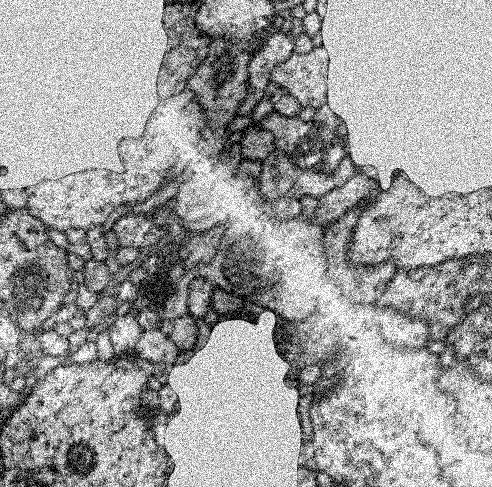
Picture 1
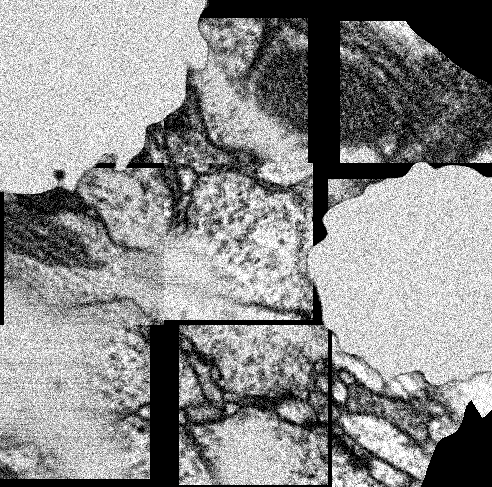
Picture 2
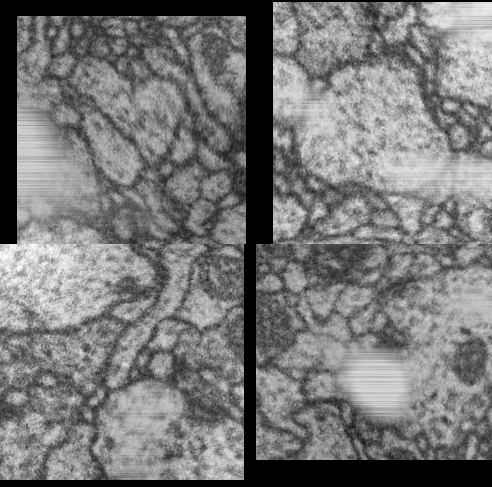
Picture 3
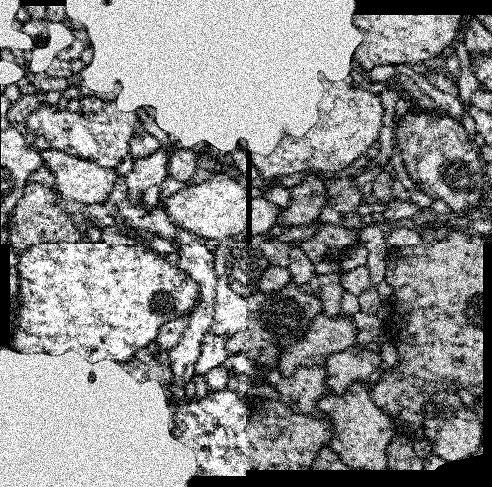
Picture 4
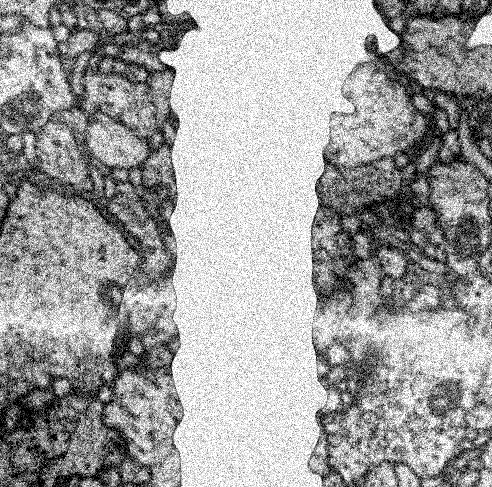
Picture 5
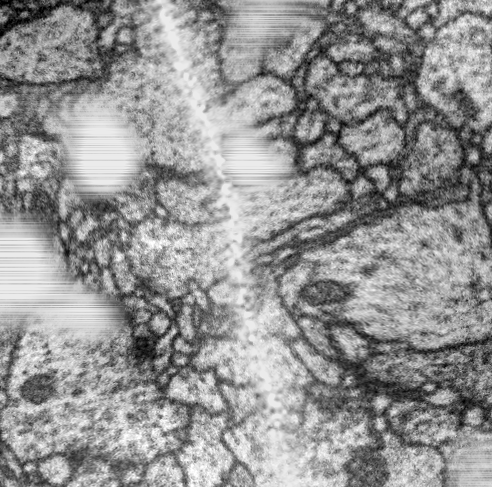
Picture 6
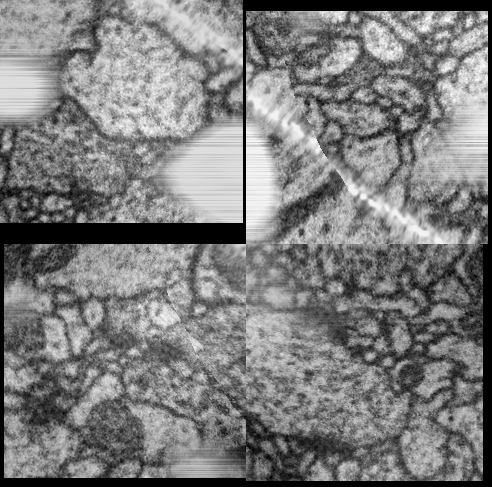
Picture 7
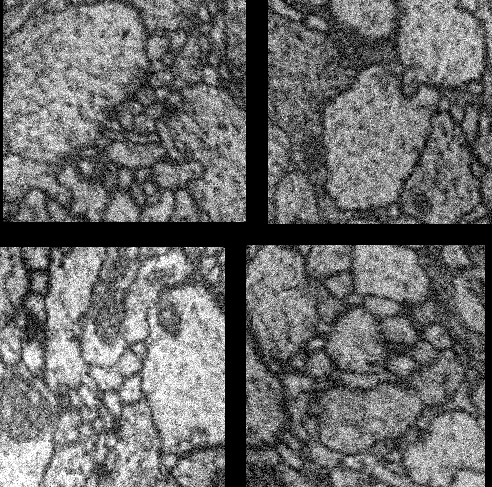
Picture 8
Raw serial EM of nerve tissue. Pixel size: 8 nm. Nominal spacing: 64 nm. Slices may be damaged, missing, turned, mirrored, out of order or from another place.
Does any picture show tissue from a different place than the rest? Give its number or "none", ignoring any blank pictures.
2

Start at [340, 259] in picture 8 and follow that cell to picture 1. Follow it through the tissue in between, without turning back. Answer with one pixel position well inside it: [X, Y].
[256, 145]

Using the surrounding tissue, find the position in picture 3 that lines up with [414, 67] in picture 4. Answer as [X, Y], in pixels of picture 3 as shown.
[488, 114]

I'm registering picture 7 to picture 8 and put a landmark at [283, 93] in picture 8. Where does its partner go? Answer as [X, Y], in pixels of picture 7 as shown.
[88, 168]

